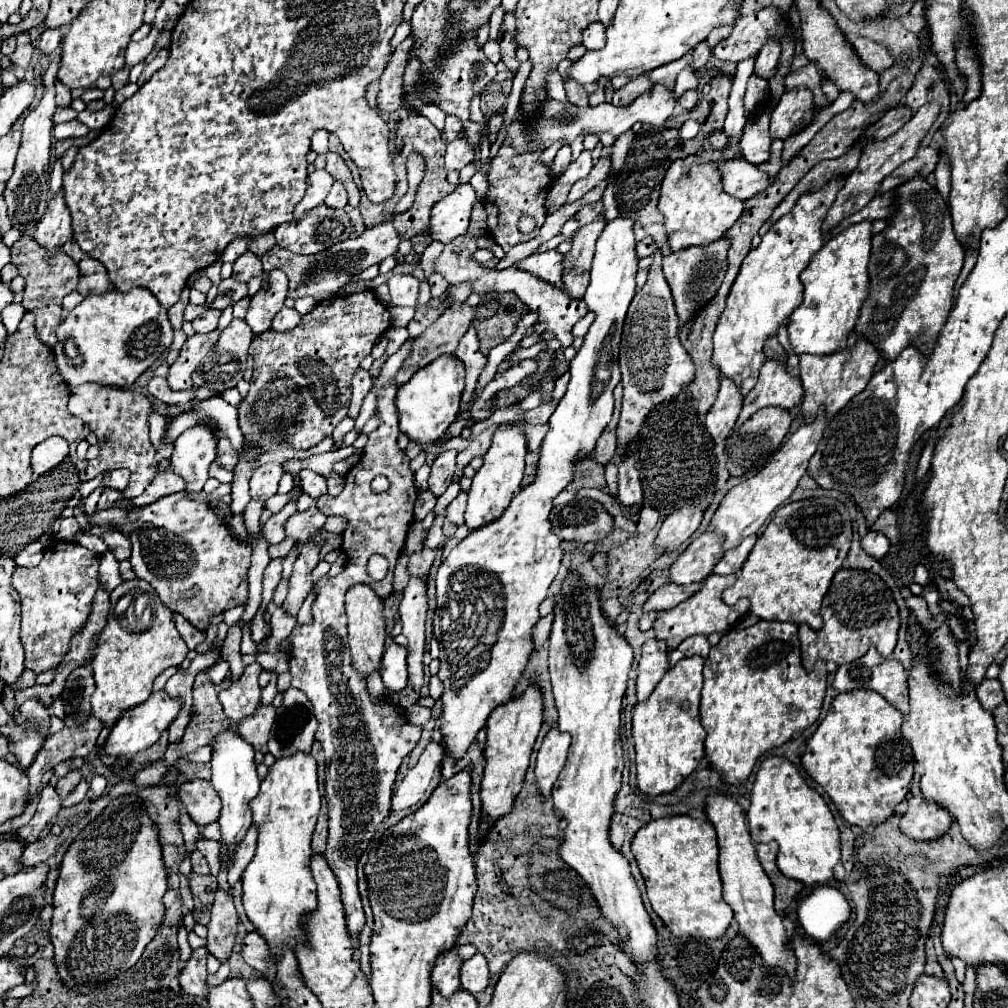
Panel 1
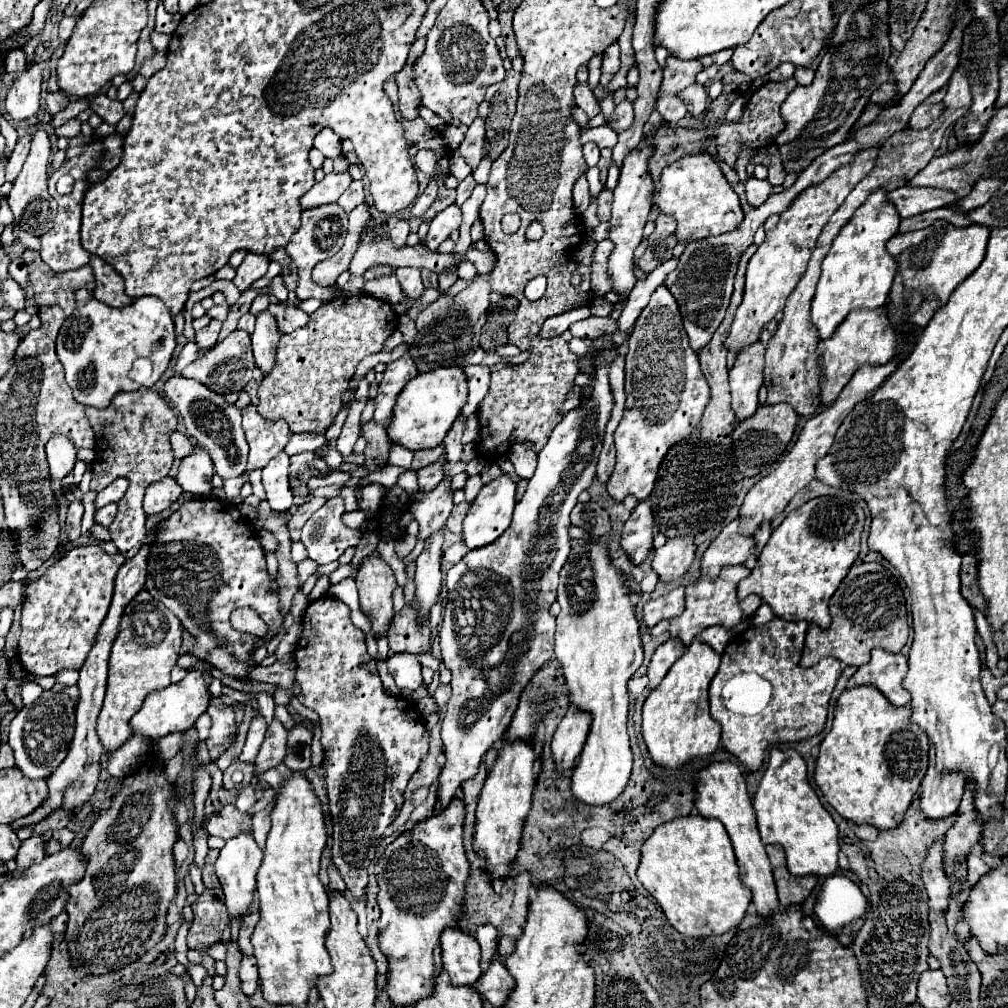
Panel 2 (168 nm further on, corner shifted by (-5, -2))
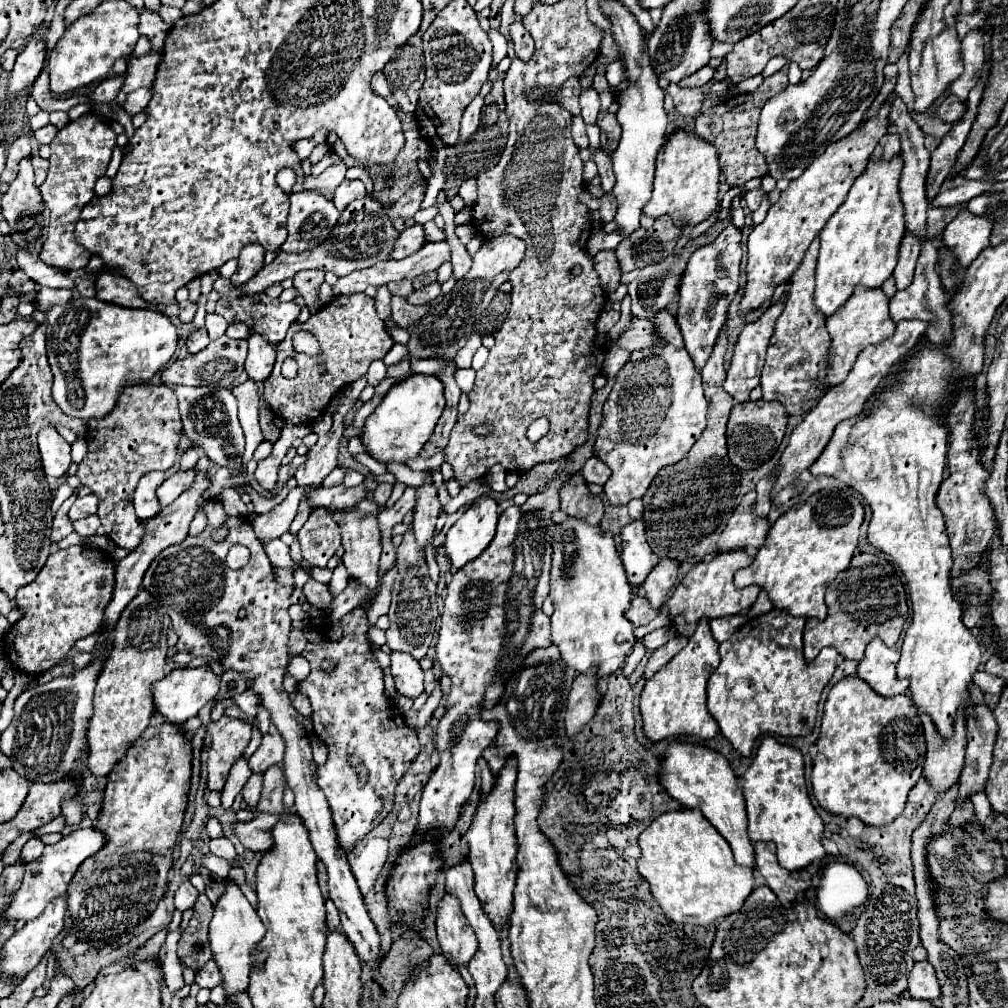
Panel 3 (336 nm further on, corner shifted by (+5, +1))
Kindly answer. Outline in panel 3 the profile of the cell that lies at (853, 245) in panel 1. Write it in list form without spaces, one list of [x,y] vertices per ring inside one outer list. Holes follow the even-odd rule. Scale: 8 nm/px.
[[[903,158],[889,164],[867,164],[867,170],[855,180],[841,208],[827,220],[819,234],[821,250],[817,262],[815,306],[831,316],[853,294],[855,286],[879,288],[897,264],[901,236],[905,236],[905,210],[899,196]]]

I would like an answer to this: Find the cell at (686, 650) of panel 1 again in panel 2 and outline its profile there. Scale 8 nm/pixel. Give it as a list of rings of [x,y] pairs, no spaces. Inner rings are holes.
[[[709,627],[707,631],[703,631],[703,633],[699,635],[699,639],[701,639],[703,643],[707,643],[715,653],[723,653],[727,641],[731,639],[731,631],[723,629],[723,627]]]

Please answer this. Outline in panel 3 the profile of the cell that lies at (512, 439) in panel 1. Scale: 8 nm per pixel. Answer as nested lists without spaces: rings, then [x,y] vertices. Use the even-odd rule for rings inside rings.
[[[477,498],[475,504],[455,522],[455,526],[447,532],[443,546],[455,570],[481,556],[495,536],[497,518],[499,504],[493,498]]]

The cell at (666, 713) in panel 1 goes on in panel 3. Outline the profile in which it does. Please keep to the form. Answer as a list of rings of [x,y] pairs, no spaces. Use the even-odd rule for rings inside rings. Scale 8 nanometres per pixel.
[[[701,620],[689,644],[665,664],[651,680],[647,680],[641,694],[643,730],[649,740],[659,742],[671,736],[697,736],[701,740],[713,738],[719,724],[707,710],[707,680],[719,664],[719,642],[709,632],[709,620]]]

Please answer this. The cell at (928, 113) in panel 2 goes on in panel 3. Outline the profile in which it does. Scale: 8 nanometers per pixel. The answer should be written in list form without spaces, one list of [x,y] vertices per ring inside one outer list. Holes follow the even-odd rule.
[[[947,96],[941,104],[941,108],[937,110],[937,116],[945,122],[955,122],[959,118],[963,118],[963,112],[967,112],[967,104],[963,100],[957,100],[957,96]]]

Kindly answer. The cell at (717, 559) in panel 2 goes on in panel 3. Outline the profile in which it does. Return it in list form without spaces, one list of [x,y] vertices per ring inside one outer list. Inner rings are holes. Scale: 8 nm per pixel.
[[[751,490],[743,496],[741,504],[733,512],[727,528],[723,530],[719,538],[719,550],[729,552],[729,550],[757,550],[765,544],[767,534],[769,534],[769,522],[767,516],[759,518],[753,512],[757,492]]]

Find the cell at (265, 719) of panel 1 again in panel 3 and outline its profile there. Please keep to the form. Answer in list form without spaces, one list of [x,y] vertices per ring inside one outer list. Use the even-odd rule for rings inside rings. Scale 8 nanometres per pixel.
[[[271,726],[269,732],[263,736],[259,750],[251,756],[249,768],[253,772],[265,772],[269,766],[279,764],[283,760],[283,752],[285,752],[285,742],[283,742],[281,734],[277,732],[277,728]]]

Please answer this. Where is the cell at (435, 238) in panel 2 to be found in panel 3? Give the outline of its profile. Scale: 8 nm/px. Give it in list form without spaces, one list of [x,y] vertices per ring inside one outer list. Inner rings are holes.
[[[415,224],[411,228],[405,228],[401,232],[401,236],[397,238],[397,244],[393,246],[393,260],[401,260],[405,256],[411,256],[413,252],[421,250],[423,246],[423,240],[425,240],[425,232],[423,232],[423,226],[421,224]]]

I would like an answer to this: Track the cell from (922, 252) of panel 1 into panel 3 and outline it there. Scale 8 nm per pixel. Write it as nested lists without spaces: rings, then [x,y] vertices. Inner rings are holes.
[[[961,208],[961,212],[943,230],[943,242],[957,254],[961,266],[969,266],[989,244],[991,228],[993,220],[969,214],[967,208]]]

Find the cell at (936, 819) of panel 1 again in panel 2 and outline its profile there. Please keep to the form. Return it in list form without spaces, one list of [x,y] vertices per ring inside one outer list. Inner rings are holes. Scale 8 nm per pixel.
[[[933,747],[929,751],[929,769],[921,781],[919,811],[927,819],[947,819],[957,813],[961,795],[965,791],[965,781],[955,773],[937,773]]]

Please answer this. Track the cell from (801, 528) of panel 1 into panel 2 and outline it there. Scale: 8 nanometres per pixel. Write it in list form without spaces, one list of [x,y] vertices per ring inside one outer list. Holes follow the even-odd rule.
[[[817,497],[801,507],[793,509],[783,523],[771,533],[767,545],[763,547],[761,555],[757,557],[757,565],[751,571],[751,575],[743,581],[739,581],[737,587],[737,599],[755,593],[761,597],[763,603],[767,603],[777,617],[783,617],[787,621],[807,621],[815,623],[821,629],[827,629],[831,623],[829,617],[829,599],[833,597],[833,591],[839,587],[847,571],[851,569],[853,561],[859,555],[859,539],[863,531],[865,513],[857,503],[851,503],[841,497]]]

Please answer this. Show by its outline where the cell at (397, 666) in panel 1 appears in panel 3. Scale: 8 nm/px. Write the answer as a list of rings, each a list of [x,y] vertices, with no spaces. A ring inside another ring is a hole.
[[[391,652],[391,672],[401,696],[415,700],[423,694],[423,670],[413,656],[405,652]]]

